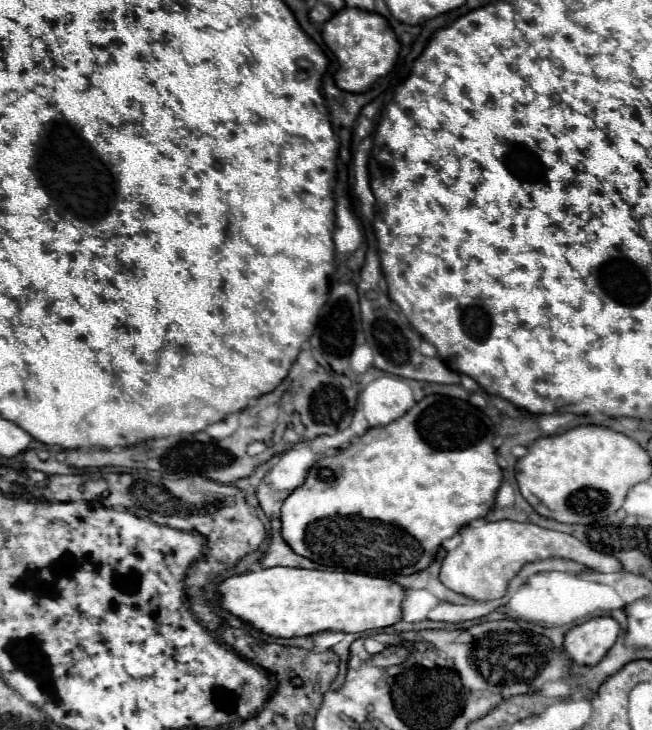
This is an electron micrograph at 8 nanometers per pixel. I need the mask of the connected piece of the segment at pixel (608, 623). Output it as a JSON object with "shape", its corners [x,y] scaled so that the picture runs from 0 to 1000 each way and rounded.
{"shape":[[[914,844],[868,866],[865,888],[890,912],[917,910],[939,888],[951,868],[951,858],[939,844]]]}

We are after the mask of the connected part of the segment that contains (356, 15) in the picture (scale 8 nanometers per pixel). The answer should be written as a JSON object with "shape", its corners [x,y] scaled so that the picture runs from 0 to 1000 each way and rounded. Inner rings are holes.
{"shape":[[[537,8],[525,11],[525,16],[515,16],[497,33],[494,52],[518,79],[521,93],[512,107],[518,121],[531,126],[561,126],[583,104],[592,104],[601,96],[613,71],[613,58],[607,55],[607,47],[589,22]]]}

